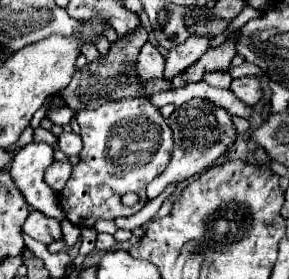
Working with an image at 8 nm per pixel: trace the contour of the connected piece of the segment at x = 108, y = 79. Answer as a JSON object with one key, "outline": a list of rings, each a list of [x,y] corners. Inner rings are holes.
{"outline":[[[139,28],[135,30],[133,34],[125,36],[125,38],[119,38],[109,54],[103,58],[99,58],[97,62],[91,62],[87,68],[81,68],[75,72],[71,84],[61,90],[61,96],[63,96],[63,104],[71,110],[95,110],[99,108],[101,104],[107,104],[107,102],[113,102],[113,100],[121,100],[121,98],[133,98],[133,96],[149,96],[149,94],[155,94],[155,92],[163,92],[163,90],[173,90],[171,84],[167,82],[155,82],[155,80],[149,80],[149,82],[143,82],[137,72],[135,72],[135,62],[137,62],[137,56],[139,56],[139,50],[141,46],[147,42],[147,32],[145,28]]]}

